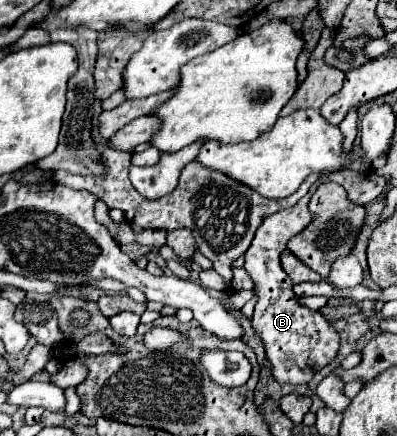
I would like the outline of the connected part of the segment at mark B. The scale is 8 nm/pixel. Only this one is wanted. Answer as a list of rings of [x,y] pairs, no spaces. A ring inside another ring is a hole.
[[[313,185],[297,205],[265,217],[251,241],[249,251],[245,253],[245,271],[251,275],[255,283],[253,291],[257,293],[251,325],[263,341],[267,361],[271,363],[271,377],[281,385],[307,385],[313,375],[329,365],[339,353],[337,329],[319,311],[311,311],[299,303],[299,297],[293,295],[293,281],[279,263],[279,255],[283,253],[287,241],[305,229],[311,221],[307,205],[315,189],[317,185]]]

